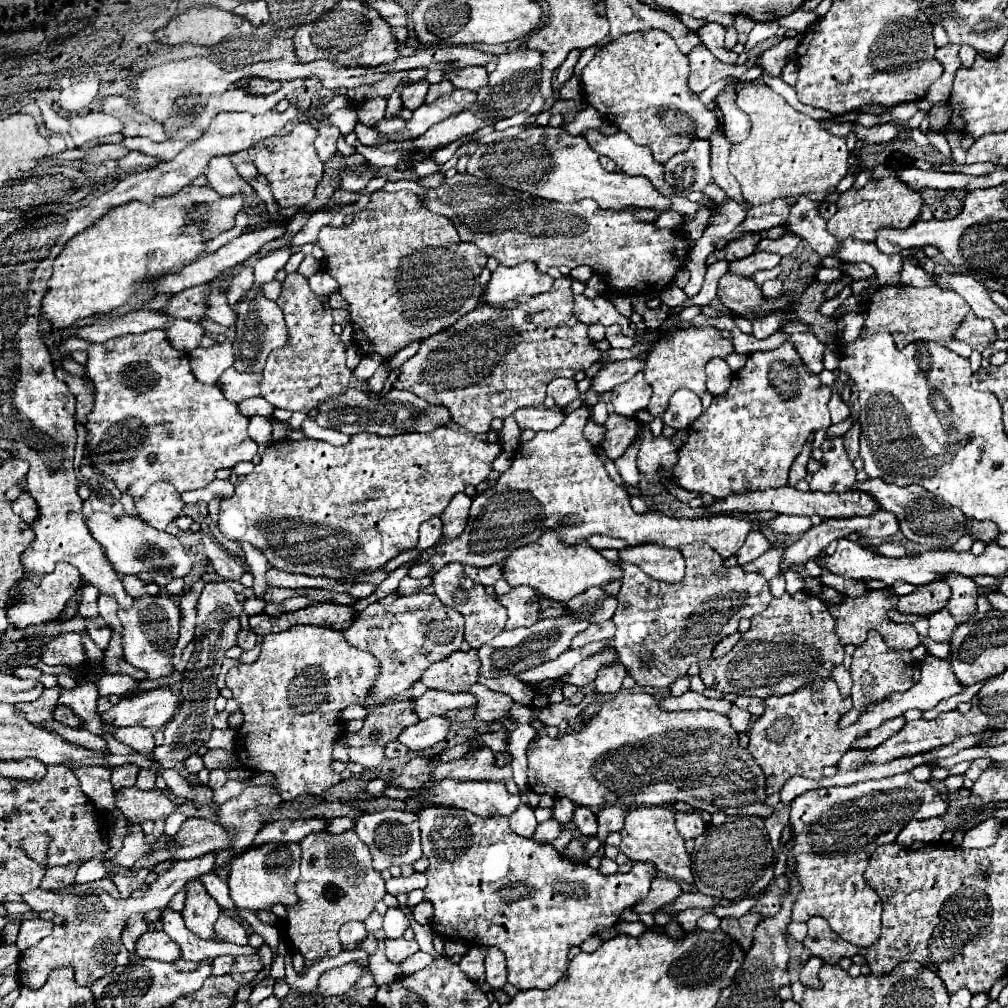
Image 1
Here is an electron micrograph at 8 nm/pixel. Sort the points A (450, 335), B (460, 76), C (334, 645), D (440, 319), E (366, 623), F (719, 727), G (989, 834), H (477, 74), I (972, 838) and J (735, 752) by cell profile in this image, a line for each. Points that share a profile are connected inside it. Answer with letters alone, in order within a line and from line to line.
A
B H
C
D
E
F J
G I

